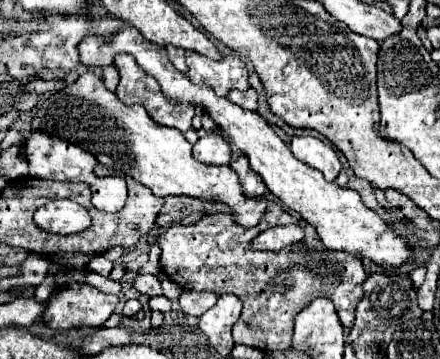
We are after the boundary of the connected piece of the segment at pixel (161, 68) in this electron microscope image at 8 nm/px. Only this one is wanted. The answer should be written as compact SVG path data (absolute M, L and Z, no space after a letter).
M126 26L112 38L110 44L104 44L104 40L100 36L88 36L86 40L80 42L80 62L84 66L104 68L114 62L116 54L132 54L136 58L136 62L140 64L140 68L160 82L166 98L184 100L184 102L192 102L192 104L206 108L208 114L212 116L212 120L220 126L222 134L238 150L242 150L248 156L252 170L256 170L262 176L268 190L276 198L280 198L288 208L296 210L308 224L312 224L326 248L342 250L356 258L368 258L374 264L384 266L384 268L396 268L410 260L410 256L412 256L410 242L406 238L398 236L374 210L364 206L364 202L360 200L360 194L356 190L340 188L336 182L326 182L322 172L300 162L258 112L244 110L244 108L232 104L228 98L216 96L210 86L192 84L188 80L188 76L184 76L170 64L166 50L148 42L136 28Z

